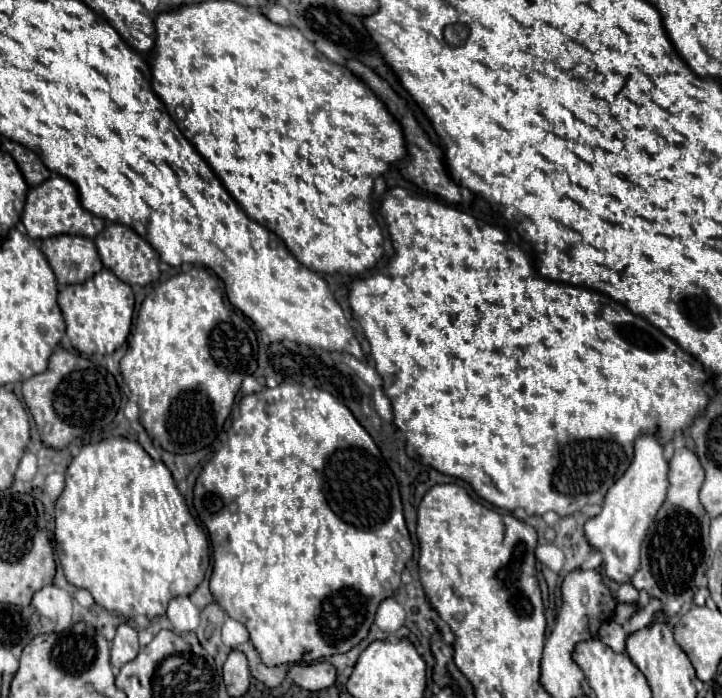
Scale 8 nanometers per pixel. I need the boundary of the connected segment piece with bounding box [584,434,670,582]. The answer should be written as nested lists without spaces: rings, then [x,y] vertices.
[[[658,434],[638,438],[628,470],[608,490],[600,514],[590,518],[584,526],[588,542],[604,554],[604,568],[608,578],[616,582],[630,582],[640,566],[640,544],[658,508],[666,500],[668,488],[668,460],[664,458],[664,446],[660,444]]]

